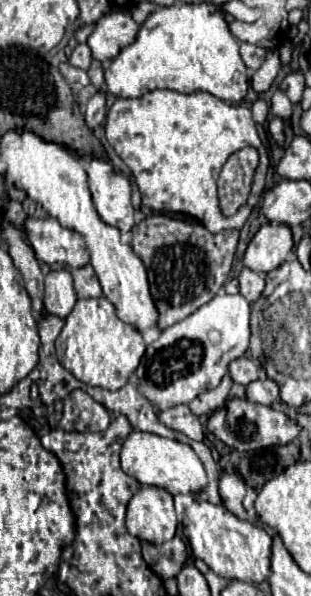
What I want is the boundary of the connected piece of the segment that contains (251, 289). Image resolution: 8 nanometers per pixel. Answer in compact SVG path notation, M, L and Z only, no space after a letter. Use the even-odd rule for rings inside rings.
M246 267L240 271L238 281L240 281L240 295L246 301L256 301L260 297L260 293L264 291L264 277Z

